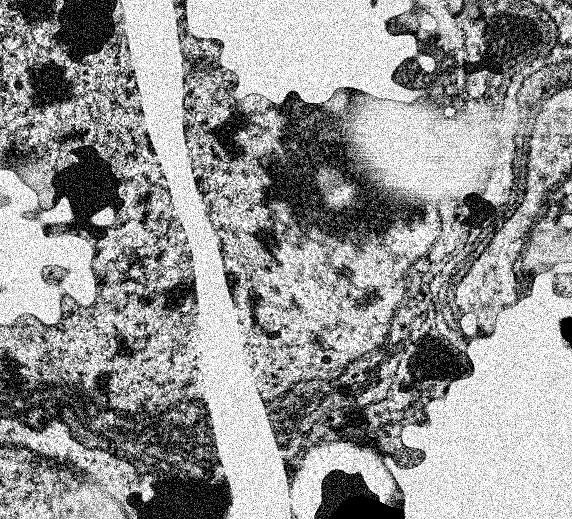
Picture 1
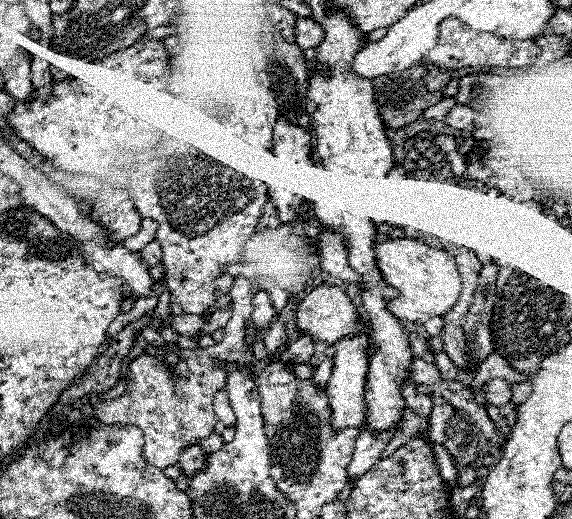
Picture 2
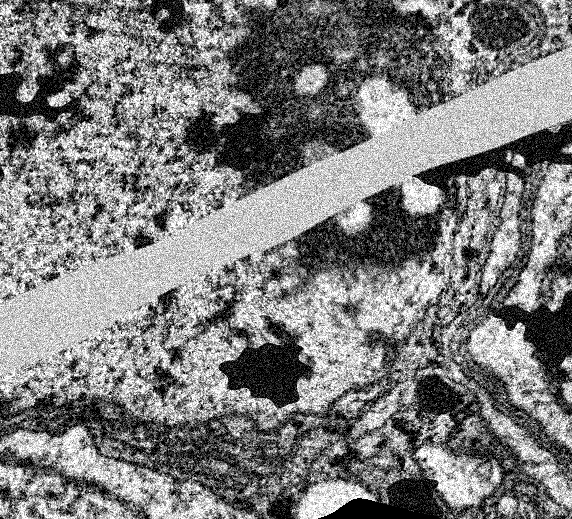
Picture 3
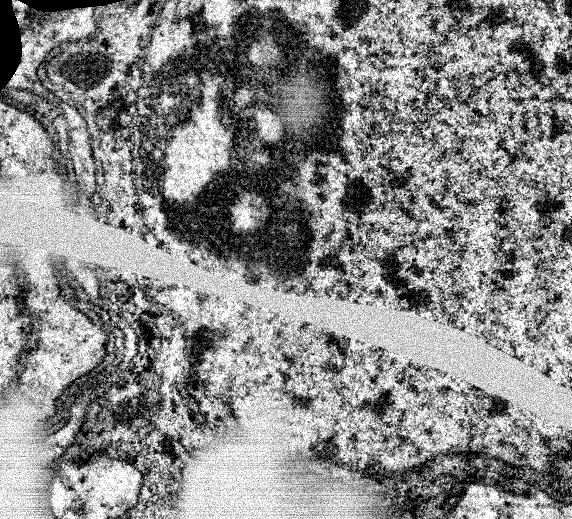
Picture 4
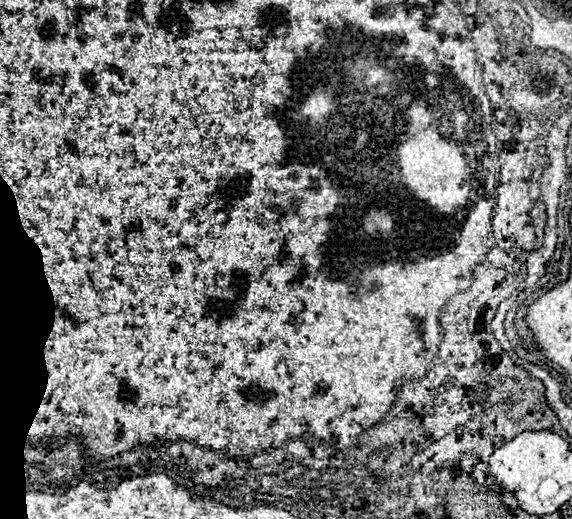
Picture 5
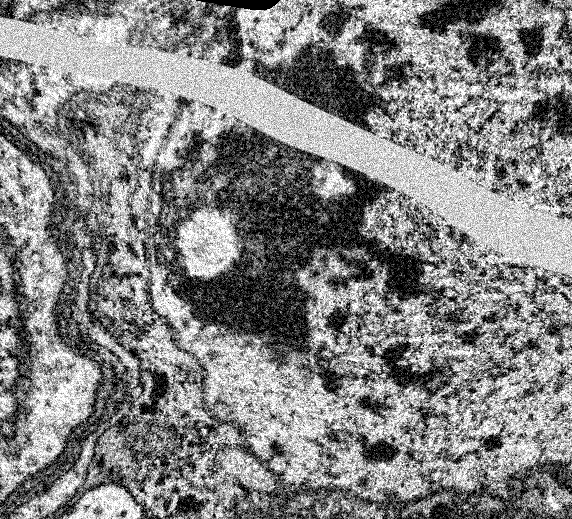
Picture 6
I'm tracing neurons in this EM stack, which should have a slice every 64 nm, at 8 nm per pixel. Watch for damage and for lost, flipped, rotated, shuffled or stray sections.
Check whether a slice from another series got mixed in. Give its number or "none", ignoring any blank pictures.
2

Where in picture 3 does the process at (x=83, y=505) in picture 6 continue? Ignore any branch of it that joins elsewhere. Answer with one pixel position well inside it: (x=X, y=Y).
(x=463, y=480)

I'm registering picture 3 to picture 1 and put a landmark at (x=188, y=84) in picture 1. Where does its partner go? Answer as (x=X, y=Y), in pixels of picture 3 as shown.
(x=158, y=87)

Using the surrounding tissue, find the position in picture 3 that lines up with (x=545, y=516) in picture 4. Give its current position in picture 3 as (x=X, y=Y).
(x=14, y=449)

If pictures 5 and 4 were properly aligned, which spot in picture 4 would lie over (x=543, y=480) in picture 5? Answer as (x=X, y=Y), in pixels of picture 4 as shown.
(x=83, y=498)

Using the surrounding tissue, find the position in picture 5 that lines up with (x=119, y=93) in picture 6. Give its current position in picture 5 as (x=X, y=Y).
(x=525, y=46)

